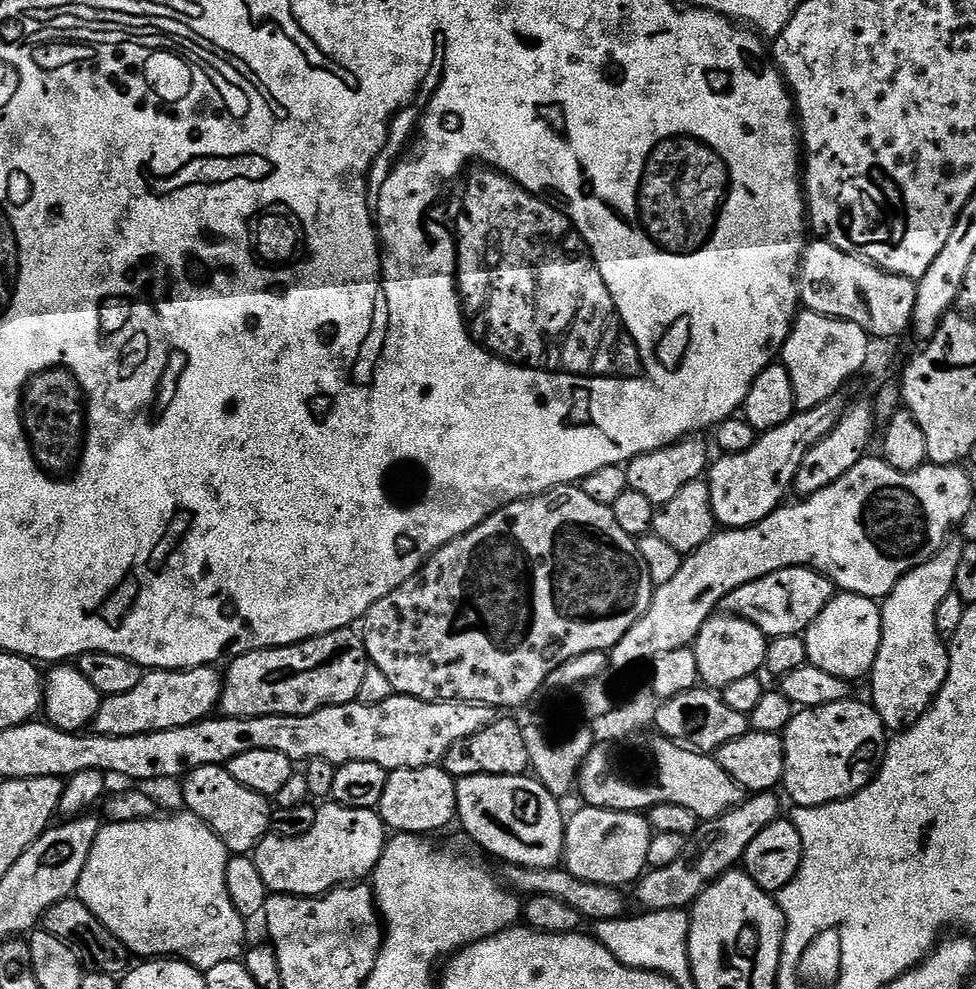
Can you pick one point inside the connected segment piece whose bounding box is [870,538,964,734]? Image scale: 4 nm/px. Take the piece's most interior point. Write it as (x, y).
(912, 666)

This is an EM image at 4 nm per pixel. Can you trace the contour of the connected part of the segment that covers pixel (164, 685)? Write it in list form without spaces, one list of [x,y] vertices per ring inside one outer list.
[[[216,666],[203,668],[162,668],[145,671],[142,682],[126,694],[105,696],[94,721],[98,736],[137,736],[158,730],[174,730],[209,719],[220,707],[224,677]]]

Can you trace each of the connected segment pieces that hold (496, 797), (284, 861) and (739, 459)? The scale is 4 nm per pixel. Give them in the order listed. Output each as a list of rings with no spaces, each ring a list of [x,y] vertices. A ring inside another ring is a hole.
[[[461,776],[456,782],[458,824],[492,856],[517,868],[554,868],[564,859],[566,812],[540,780],[523,776]]]
[[[324,802],[316,808],[314,826],[310,826],[302,838],[282,838],[275,834],[264,837],[264,841],[254,850],[258,874],[262,874],[262,882],[268,887],[269,893],[301,898],[322,896],[337,886],[351,886],[371,877],[378,866],[378,858],[382,858],[384,853],[384,832],[386,833],[386,825],[377,809],[347,808],[335,802]]]
[[[837,394],[826,398],[826,402],[818,402],[818,406],[797,410],[786,422],[782,422],[782,426],[757,435],[750,450],[742,450],[742,454],[733,456],[721,455],[720,460],[713,459],[706,479],[717,525],[724,530],[749,528],[781,507],[786,500],[784,495],[795,485],[802,458],[806,458],[812,447],[822,442],[834,426],[838,426],[848,402],[847,395]]]

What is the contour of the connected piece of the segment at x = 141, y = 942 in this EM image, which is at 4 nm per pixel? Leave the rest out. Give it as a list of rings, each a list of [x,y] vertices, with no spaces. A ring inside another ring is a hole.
[[[181,811],[181,816],[172,816],[169,820],[153,818],[138,822],[122,822],[121,824],[105,823],[100,829],[98,838],[94,838],[94,846],[90,850],[90,858],[86,858],[86,866],[82,870],[78,898],[90,911],[104,923],[104,926],[128,947],[129,953],[140,955],[140,958],[179,958],[195,968],[207,970],[219,966],[222,962],[240,960],[246,951],[244,944],[245,917],[238,914],[234,902],[230,902],[230,894],[226,890],[226,866],[230,859],[228,847],[212,833],[209,824],[204,824],[191,812]]]

